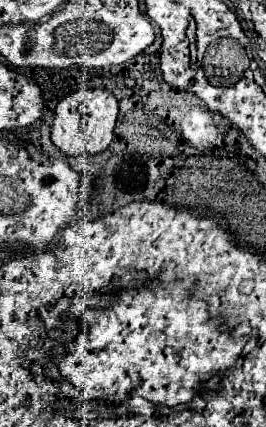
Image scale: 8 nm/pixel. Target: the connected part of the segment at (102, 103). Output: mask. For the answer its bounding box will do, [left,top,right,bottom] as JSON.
[50,88,118,156]

